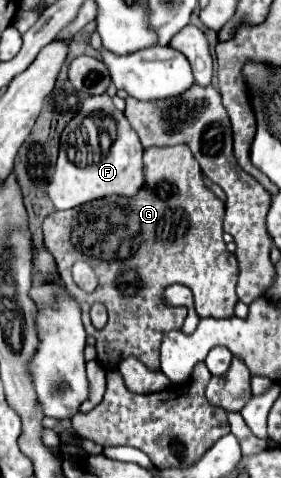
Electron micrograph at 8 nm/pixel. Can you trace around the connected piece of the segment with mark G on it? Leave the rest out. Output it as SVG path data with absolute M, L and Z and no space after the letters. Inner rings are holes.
M174 145L174 147L150 147L144 151L144 185L142 189L138 191L136 197L120 197L120 203L110 203L108 199L100 199L96 203L86 203L86 205L80 205L80 207L74 207L74 209L68 209L68 211L54 211L50 213L46 219L44 219L44 245L48 247L48 251L54 255L56 259L56 265L60 269L60 277L64 279L66 283L66 289L76 297L76 301L80 303L82 307L82 323L84 323L84 329L88 335L92 335L96 339L96 351L98 351L98 363L108 369L112 365L118 365L122 359L130 357L130 355L136 355L146 367L150 369L158 369L160 365L160 341L164 337L166 331L172 331L172 329L180 329L186 315L188 315L188 309L186 307L168 307L162 303L162 291L166 289L166 285L170 283L182 283L186 287L192 289L192 295L194 295L194 309L198 313L198 317L214 317L214 319L228 319L228 317L234 317L234 305L238 303L238 297L236 297L236 281L238 281L238 261L232 253L226 251L226 243L222 241L222 219L224 219L224 205L222 201L204 185L204 179L202 179L202 171L200 171L200 165L196 163L192 151L186 147L186 145ZM76 261L86 261L92 265L92 269L96 271L100 283L98 287L94 289L94 293L82 293L82 289L78 289L78 285L72 281L72 265ZM92 303L104 303L104 307L108 309L108 323L102 331L94 329L92 323L90 323L90 305Z

